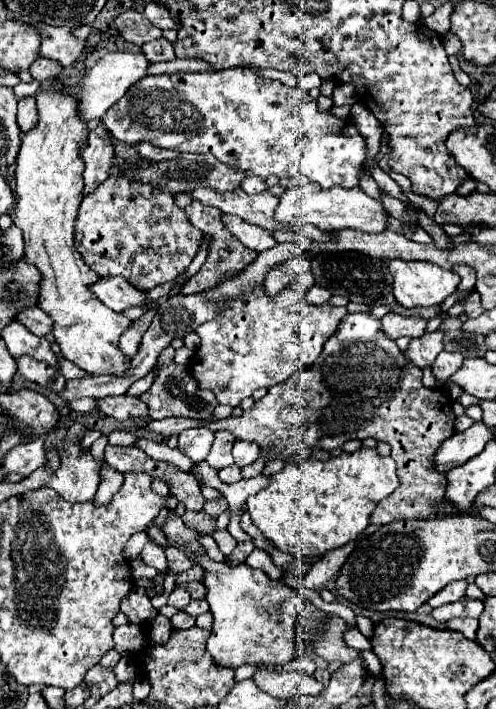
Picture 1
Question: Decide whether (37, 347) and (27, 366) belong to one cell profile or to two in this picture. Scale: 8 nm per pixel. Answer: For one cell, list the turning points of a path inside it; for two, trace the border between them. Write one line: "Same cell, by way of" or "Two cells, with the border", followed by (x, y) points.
Two cells, with the border (16, 360), (22, 356), (31, 356), (35, 359), (38, 359), (39, 361), (44, 361), (51, 367), (54, 367), (55, 369), (59, 370)

